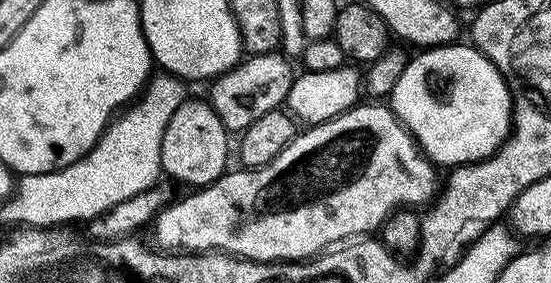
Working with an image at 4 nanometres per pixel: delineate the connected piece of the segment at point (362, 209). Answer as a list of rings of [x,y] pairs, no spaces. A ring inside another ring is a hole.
[[[365,102],[357,103],[356,107],[349,108],[347,112],[343,112],[342,114],[338,114],[332,120],[327,120],[326,122],[322,122],[321,124],[314,124],[308,127],[305,127],[303,131],[301,131],[296,137],[283,148],[277,156],[269,162],[266,166],[262,166],[261,168],[250,168],[247,170],[239,170],[240,172],[232,172],[233,170],[225,171],[224,175],[219,176],[213,184],[208,184],[206,187],[201,188],[199,190],[194,190],[190,192],[190,196],[186,197],[185,200],[176,200],[173,199],[171,203],[169,203],[168,207],[162,209],[158,215],[156,215],[156,219],[154,223],[151,225],[150,231],[156,235],[156,240],[154,239],[154,244],[157,249],[167,250],[170,252],[179,252],[181,254],[195,254],[198,252],[226,252],[229,256],[243,256],[245,260],[263,260],[265,262],[299,262],[302,260],[310,260],[313,256],[319,255],[321,252],[331,249],[333,246],[339,245],[341,242],[351,241],[353,238],[364,238],[369,234],[375,233],[372,232],[375,230],[383,229],[384,224],[387,223],[388,219],[392,217],[392,213],[397,210],[407,209],[409,206],[416,206],[412,204],[424,204],[427,205],[429,201],[433,199],[441,191],[442,188],[442,180],[436,177],[436,172],[438,172],[437,165],[433,164],[431,160],[428,159],[427,156],[424,155],[423,152],[420,151],[419,144],[416,143],[412,138],[412,133],[408,131],[407,128],[404,127],[403,124],[400,123],[400,120],[396,116],[396,113],[392,111],[391,107],[382,105],[380,102],[372,102],[376,104],[364,104]],[[400,160],[408,160],[408,168],[403,164]]]

